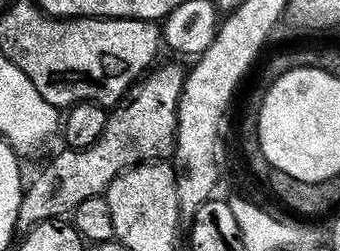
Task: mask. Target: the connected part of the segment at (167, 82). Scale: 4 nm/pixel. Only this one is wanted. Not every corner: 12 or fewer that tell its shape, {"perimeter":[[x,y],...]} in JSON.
{"perimeter":[[155,66],[84,149],[25,184],[16,228],[69,216],[174,154],[183,68]]}

